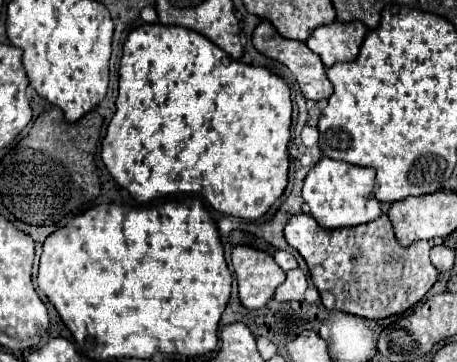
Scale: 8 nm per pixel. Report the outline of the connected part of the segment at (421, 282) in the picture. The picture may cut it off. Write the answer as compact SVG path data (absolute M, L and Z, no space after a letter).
M297 214L285 226L285 240L307 262L325 308L361 318L377 320L405 312L427 294L439 274L429 260L431 244L421 240L409 248L401 248L385 214L369 224L337 230L321 228L311 214Z

